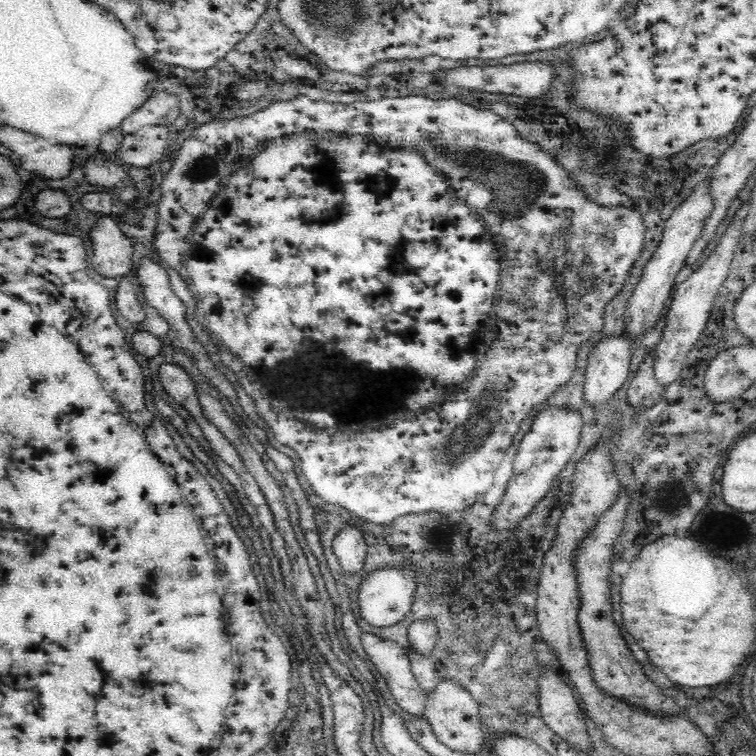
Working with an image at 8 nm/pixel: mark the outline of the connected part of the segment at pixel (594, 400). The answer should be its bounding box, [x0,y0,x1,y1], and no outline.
[583,334,631,409]

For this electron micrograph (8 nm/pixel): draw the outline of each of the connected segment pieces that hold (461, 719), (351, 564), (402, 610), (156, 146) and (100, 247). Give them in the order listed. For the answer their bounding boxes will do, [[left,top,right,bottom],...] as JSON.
[[422,680,486,755],[333,526,366,573],[359,568,417,628],[118,126,168,168],[90,215,132,278]]

